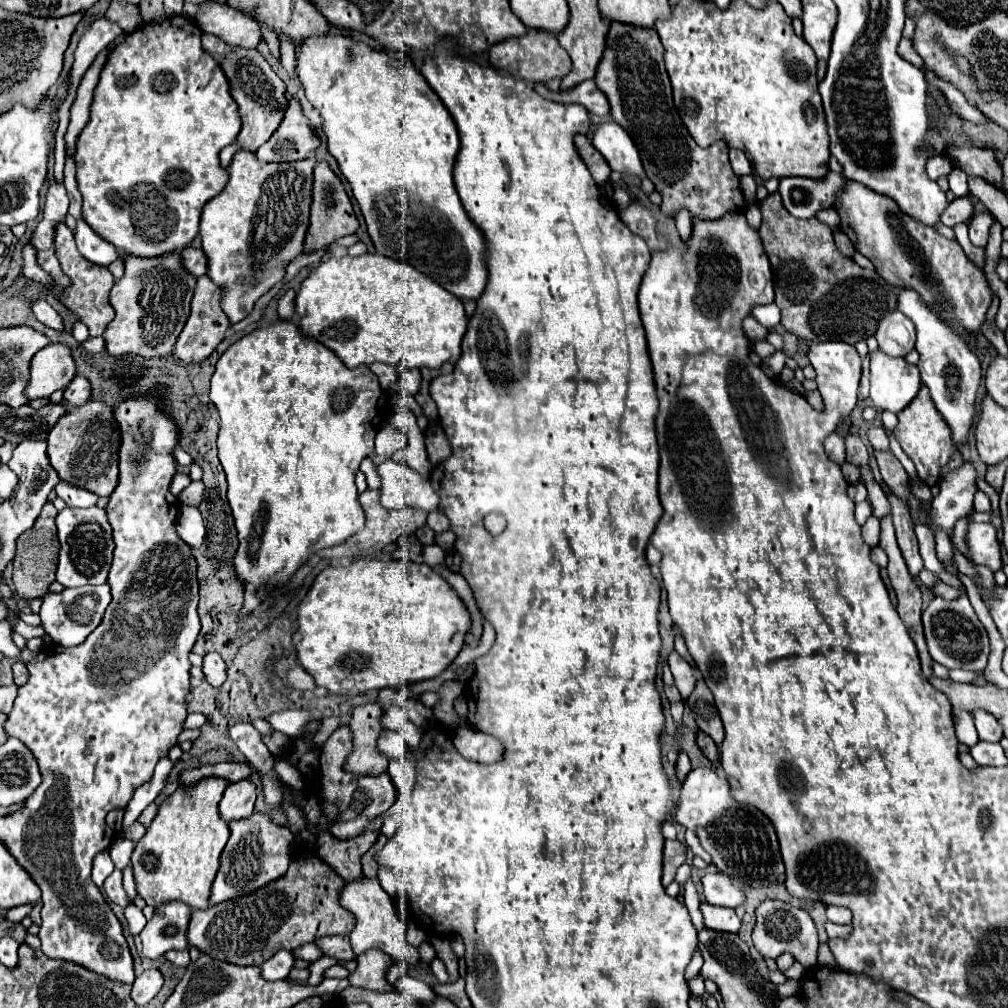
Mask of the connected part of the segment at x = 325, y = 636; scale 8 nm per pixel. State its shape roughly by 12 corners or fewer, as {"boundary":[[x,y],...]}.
{"boundary":[[355,559],[297,609],[337,695],[441,675],[471,615],[425,563]]}

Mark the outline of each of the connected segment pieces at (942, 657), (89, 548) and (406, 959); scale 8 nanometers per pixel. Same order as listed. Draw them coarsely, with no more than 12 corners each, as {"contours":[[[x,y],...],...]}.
{"contours":[[[967,595],[923,611],[933,661],[983,671],[989,637]],[[105,509],[57,515],[63,587],[101,585],[113,559]],[[377,879],[347,881],[339,903],[357,919],[355,955],[379,949],[419,963]]]}

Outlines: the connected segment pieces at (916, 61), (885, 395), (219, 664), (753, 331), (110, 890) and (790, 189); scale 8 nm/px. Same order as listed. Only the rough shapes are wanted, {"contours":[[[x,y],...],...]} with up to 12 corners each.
{"contours":[[[901,39],[897,51],[905,61],[923,69],[911,39]],[[871,353],[871,401],[903,411],[921,387],[917,365]],[[219,653],[203,657],[203,669],[209,685],[223,685],[225,661]],[[753,317],[745,319],[743,329],[751,341],[763,341],[769,335]],[[113,871],[103,889],[107,897],[127,907],[127,893],[121,885],[121,871]],[[841,173],[785,177],[779,193],[797,219],[833,205]]]}

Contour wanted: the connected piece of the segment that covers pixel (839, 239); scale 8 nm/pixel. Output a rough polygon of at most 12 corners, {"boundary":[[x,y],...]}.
{"boundary":[[843,231],[835,233],[835,245],[843,255],[853,257],[853,243]]}

